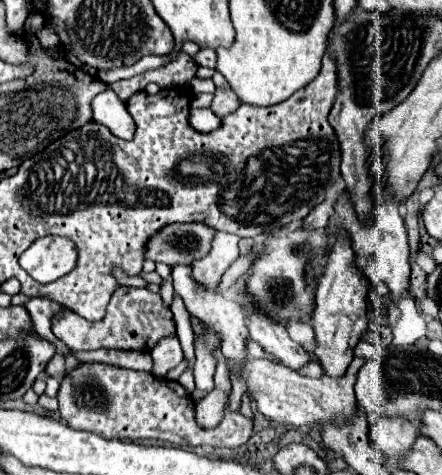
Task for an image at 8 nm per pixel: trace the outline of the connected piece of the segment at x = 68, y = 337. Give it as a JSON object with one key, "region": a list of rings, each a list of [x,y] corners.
{"region":[[[120,286],[108,304],[106,316],[98,322],[88,322],[76,312],[62,312],[52,318],[52,332],[72,350],[98,350],[98,348],[114,348],[114,350],[146,350],[148,340],[152,336],[152,346],[168,334],[176,332],[172,312],[164,306],[160,294],[154,294],[146,288]]]}

